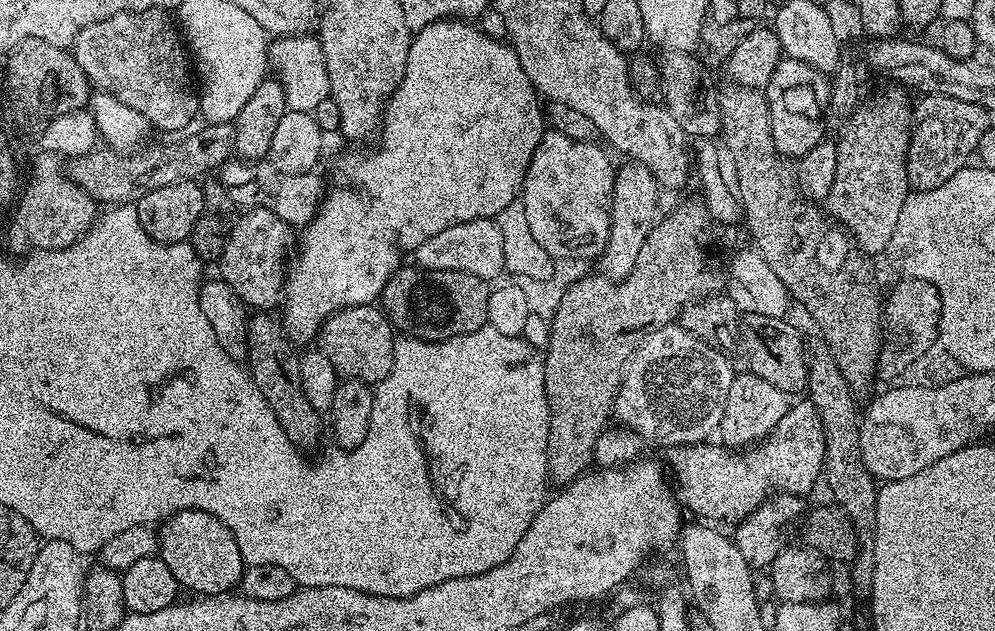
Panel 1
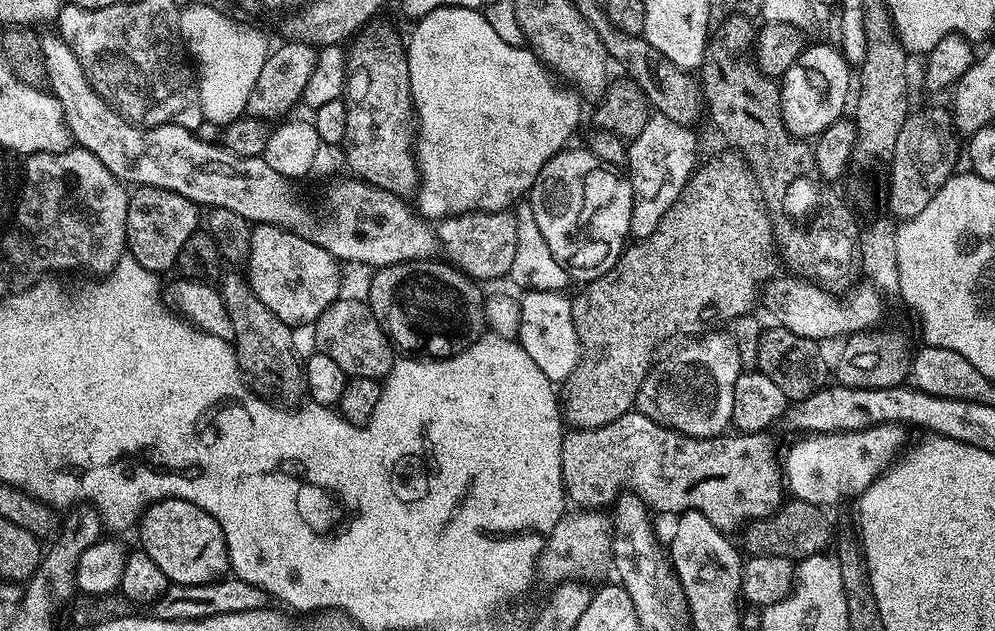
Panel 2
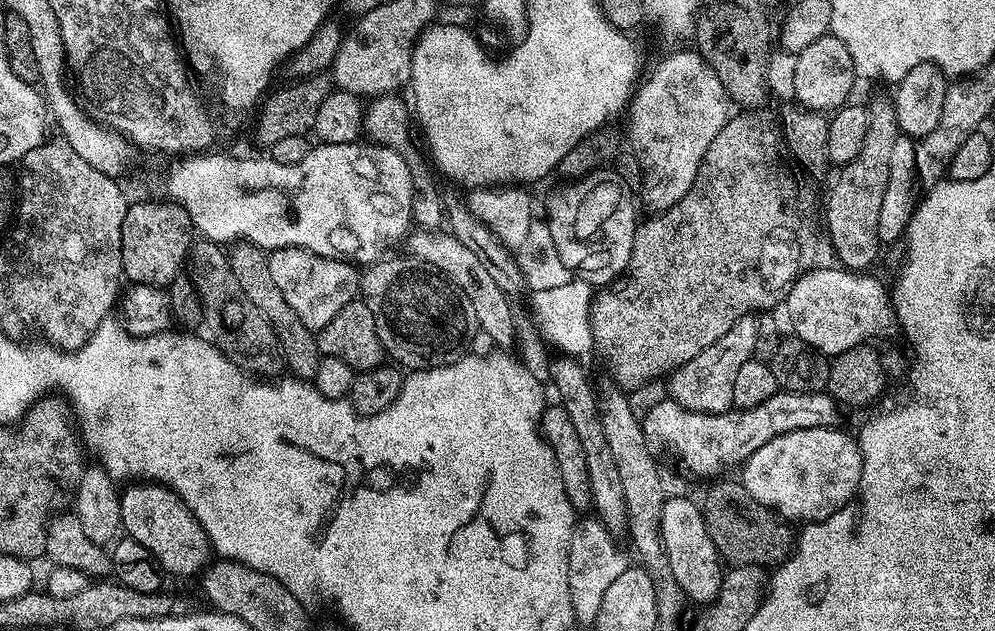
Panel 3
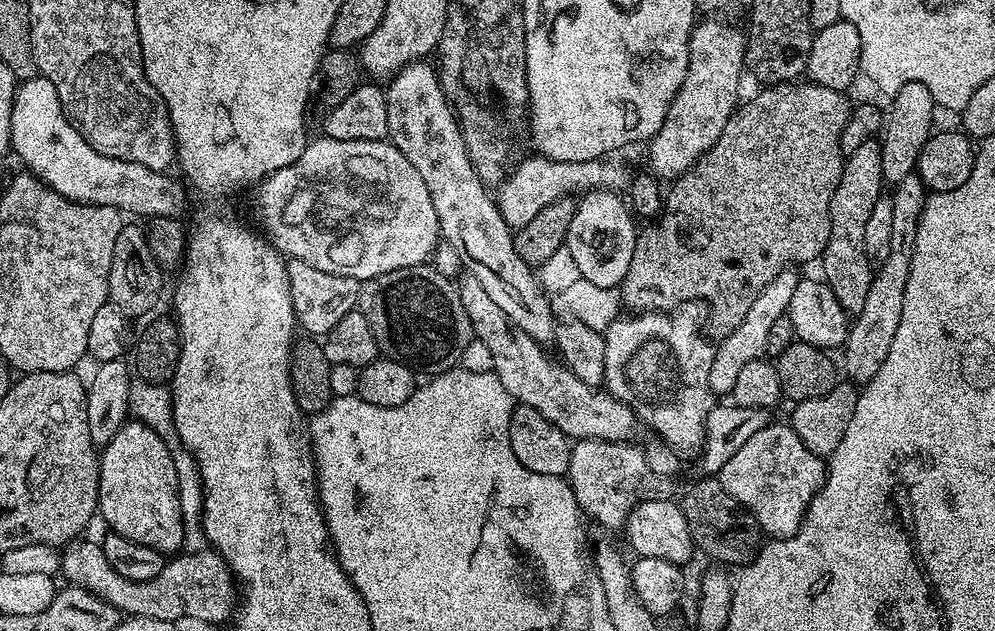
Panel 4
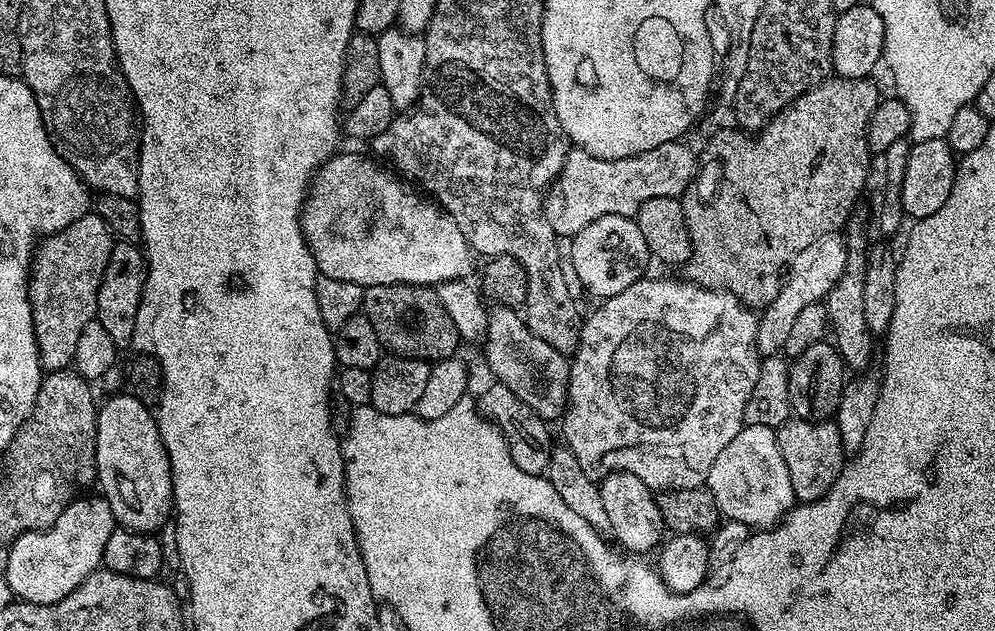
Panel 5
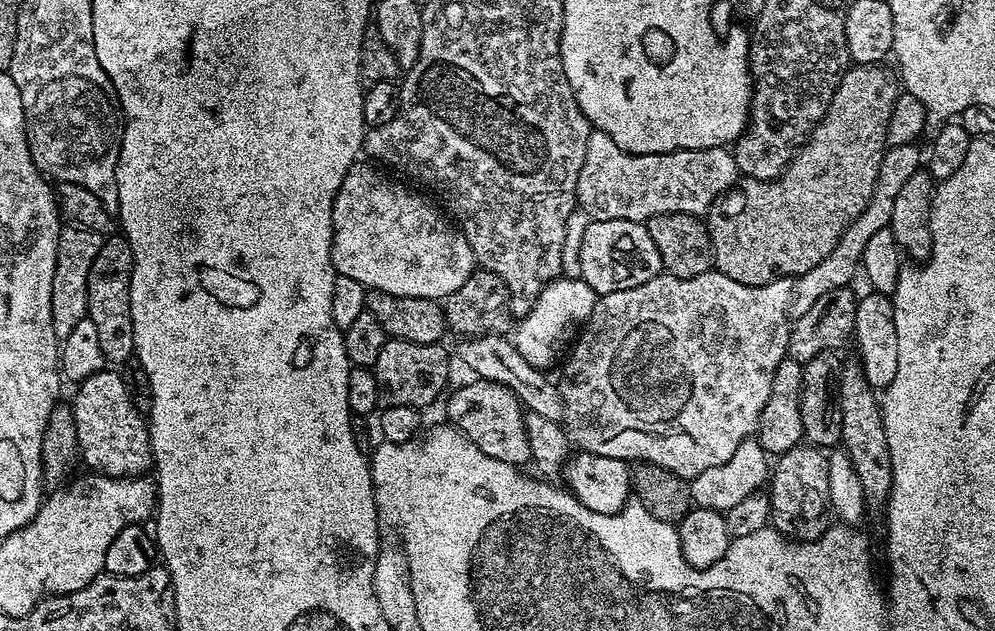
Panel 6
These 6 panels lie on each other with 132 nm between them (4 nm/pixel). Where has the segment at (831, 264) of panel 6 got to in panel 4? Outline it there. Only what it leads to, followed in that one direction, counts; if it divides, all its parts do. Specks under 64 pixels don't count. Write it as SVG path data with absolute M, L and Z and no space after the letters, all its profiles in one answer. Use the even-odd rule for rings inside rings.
M785 270L780 272L778 278L774 278L774 282L770 282L770 286L766 286L766 290L754 302L754 306L750 306L746 318L742 318L742 326L738 326L738 330L734 330L730 335L719 341L708 368L706 383L709 393L731 393L734 381L737 380L739 372L742 371L742 366L746 366L746 362L761 359L767 353L770 330L776 320L785 319L794 290L801 281L801 277L799 275L795 276L792 272L795 271Z

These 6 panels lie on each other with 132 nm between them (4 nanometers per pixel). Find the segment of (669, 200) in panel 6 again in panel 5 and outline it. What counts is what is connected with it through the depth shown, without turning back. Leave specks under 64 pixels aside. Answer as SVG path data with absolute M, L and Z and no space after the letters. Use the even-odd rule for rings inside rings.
M671 140L654 150L621 160L603 160L573 147L559 176L547 189L542 215L557 237L577 236L598 218L607 216L635 217L638 206L649 198L683 197L696 177L698 156L680 140Z

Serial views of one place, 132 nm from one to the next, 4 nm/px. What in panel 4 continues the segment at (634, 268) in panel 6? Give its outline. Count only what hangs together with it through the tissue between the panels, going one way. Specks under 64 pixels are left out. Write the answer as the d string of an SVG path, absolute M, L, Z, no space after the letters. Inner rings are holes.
M593 190L579 197L568 227L566 245L581 277L597 286L615 288L620 285L626 270L630 270L630 258L634 254L638 235L635 222L625 197L615 191Z

